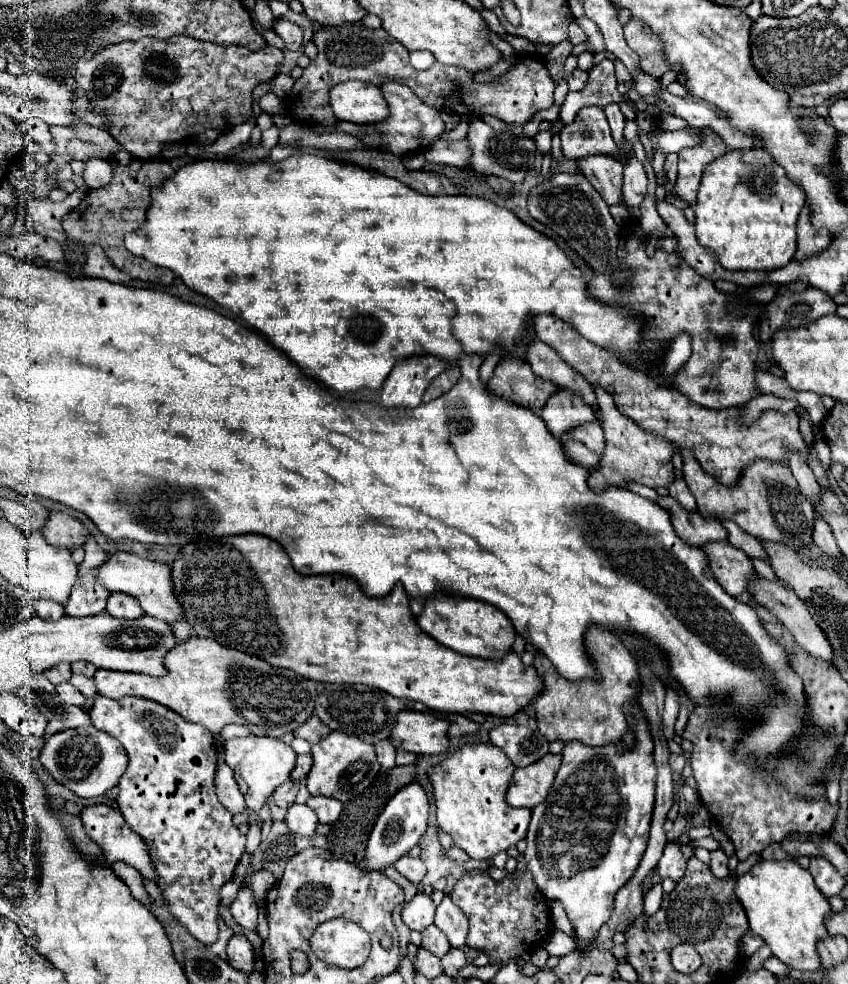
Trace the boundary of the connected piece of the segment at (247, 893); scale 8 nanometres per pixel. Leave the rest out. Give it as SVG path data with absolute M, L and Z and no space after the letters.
M244 886L240 890L240 896L234 900L234 904L230 906L234 920L246 928L246 930L256 930L256 916L258 916L258 908L254 904L254 892Z

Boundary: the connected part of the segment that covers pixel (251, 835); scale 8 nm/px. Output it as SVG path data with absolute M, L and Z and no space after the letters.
M252 824L250 826L250 832L248 832L248 840L246 840L246 852L248 854L254 854L260 846L260 828L258 824Z

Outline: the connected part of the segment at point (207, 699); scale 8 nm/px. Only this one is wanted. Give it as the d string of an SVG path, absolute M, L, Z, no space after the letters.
M190 636L178 642L164 654L166 676L154 678L134 672L96 670L94 682L100 694L122 700L126 696L140 696L154 700L188 722L202 724L212 734L220 734L226 724L244 724L256 736L280 738L294 732L314 714L316 686L312 680L298 676L292 670L274 668L258 656L222 646L212 638Z

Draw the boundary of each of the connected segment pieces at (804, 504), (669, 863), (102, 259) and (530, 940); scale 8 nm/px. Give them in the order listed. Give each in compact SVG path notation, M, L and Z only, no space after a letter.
M682 450L684 480L696 498L702 516L732 518L744 532L772 542L784 542L802 546L812 542L812 520L816 516L812 504L798 490L798 482L786 464L774 464L768 460L754 460L744 468L734 486L720 484L714 476L704 472L692 452Z
M668 842L664 848L664 854L658 862L658 874L660 878L672 878L672 880L680 880L684 876L684 868L686 868L686 858L682 856L680 848L674 842Z
M92 246L86 252L86 276L96 278L98 270L116 270L110 260L104 256L104 250L100 246Z
M484 870L464 872L456 882L450 898L468 918L470 928L466 944L490 956L490 962L502 964L510 958L518 958L524 952L530 952L538 942L544 942L552 932L550 908L528 870L510 872L500 882L492 880Z

